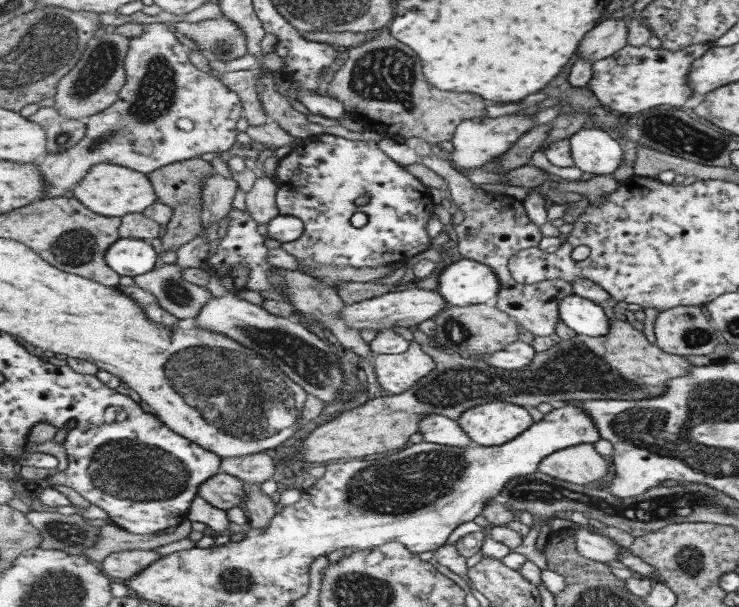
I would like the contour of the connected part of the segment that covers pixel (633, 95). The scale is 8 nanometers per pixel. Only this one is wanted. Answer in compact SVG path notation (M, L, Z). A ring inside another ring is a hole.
M707 43L690 44L671 51L661 47L651 49L646 44L640 47L625 45L611 56L594 63L595 74L588 88L603 105L628 116L661 105L678 108L691 105L694 102L691 96L693 91L685 78L691 62L705 54L710 47Z

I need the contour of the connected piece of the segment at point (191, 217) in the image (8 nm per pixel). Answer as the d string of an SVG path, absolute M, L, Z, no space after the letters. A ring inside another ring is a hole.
M201 158L190 159L187 161L182 161L179 163L179 172L181 170L187 170L187 178L181 178L181 184L189 184L189 186L181 186L177 188L177 163L165 167L159 171L152 172L149 177L151 178L152 186L156 189L156 194L159 197L159 200L163 204L167 204L173 207L174 215L171 219L171 222L166 225L165 231L163 231L163 243L161 246L161 252L167 251L167 249L179 250L181 246L195 240L203 226L201 224L202 214L204 212L204 181L207 176L214 174L213 166L211 162L207 160L201 160ZM161 171L163 171L163 176L167 180L167 188L163 190L163 176L161 176ZM185 180L185 182L183 182Z

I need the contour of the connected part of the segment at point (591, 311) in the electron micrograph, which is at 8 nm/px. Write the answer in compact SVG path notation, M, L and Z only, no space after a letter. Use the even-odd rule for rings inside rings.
M577 294L561 300L559 314L561 320L578 334L599 338L605 336L609 330L605 310L593 300Z

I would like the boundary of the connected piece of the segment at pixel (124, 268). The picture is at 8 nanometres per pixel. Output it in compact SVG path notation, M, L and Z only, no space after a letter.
M139 237L120 238L106 254L106 262L123 276L141 276L155 269L160 253Z

